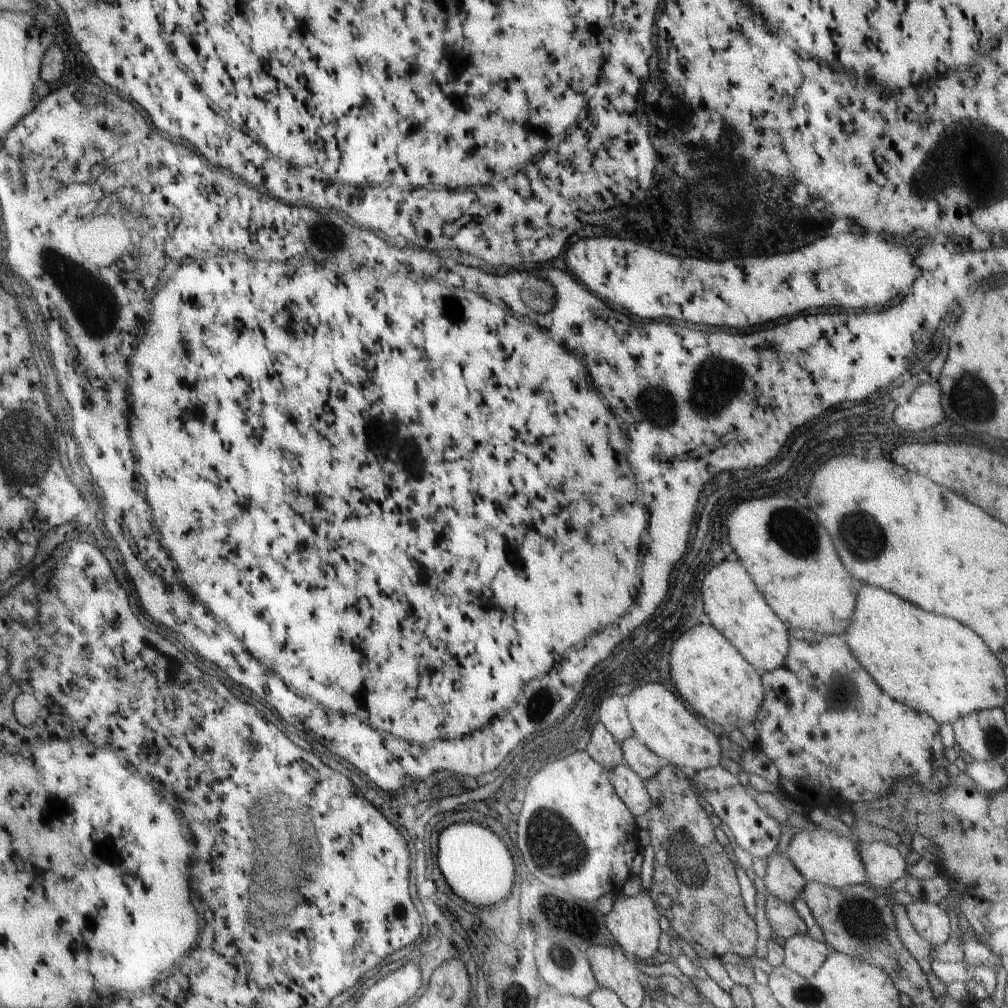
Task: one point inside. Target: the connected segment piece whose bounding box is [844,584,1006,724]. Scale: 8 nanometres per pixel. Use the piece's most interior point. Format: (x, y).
(937, 663)

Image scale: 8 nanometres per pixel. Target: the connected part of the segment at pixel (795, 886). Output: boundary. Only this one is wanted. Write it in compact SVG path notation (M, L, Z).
M773 852L766 858L765 878L762 879L766 893L781 901L791 904L799 897L805 880L783 853L773 856Z

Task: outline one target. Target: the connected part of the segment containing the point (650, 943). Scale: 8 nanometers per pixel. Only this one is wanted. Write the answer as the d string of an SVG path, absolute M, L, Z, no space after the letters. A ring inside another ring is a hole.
M639 892L637 896L613 897L612 903L611 910L603 915L603 922L605 922L607 930L625 952L629 952L629 954L633 954L645 962L655 952L661 934L659 925L657 925L657 918L660 914L654 903L649 895L647 896L647 892L646 896L641 896Z

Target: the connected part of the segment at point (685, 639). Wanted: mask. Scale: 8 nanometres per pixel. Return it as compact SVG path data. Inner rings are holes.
M697 624L675 639L669 650L669 674L677 694L697 714L726 730L751 723L763 700L758 672L713 626Z

